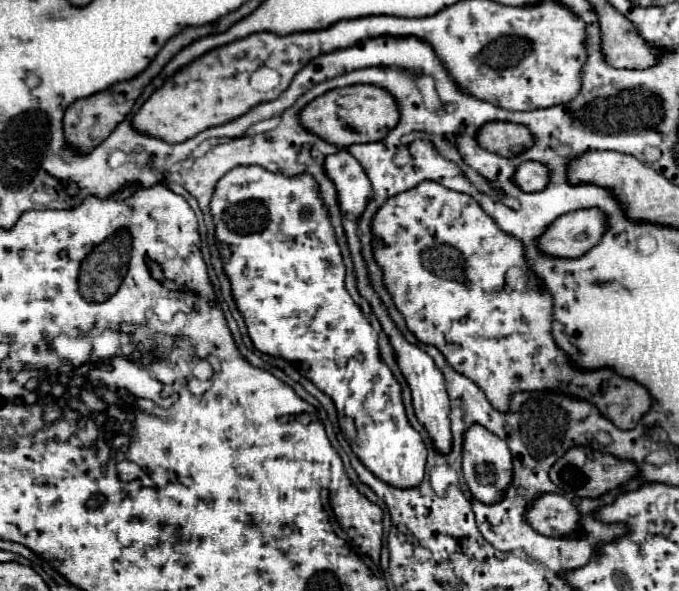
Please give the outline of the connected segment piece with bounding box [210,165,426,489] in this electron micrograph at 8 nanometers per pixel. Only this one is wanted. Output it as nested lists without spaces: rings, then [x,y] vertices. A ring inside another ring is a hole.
[[[260,165],[234,167],[218,181],[210,209],[224,255],[224,271],[232,283],[232,295],[246,319],[254,347],[298,365],[302,375],[334,401],[342,417],[354,421],[356,437],[352,451],[378,479],[400,489],[416,487],[424,479],[426,445],[408,423],[400,383],[380,359],[378,333],[346,291],[346,267],[316,179],[310,173],[286,177],[270,173]]]

